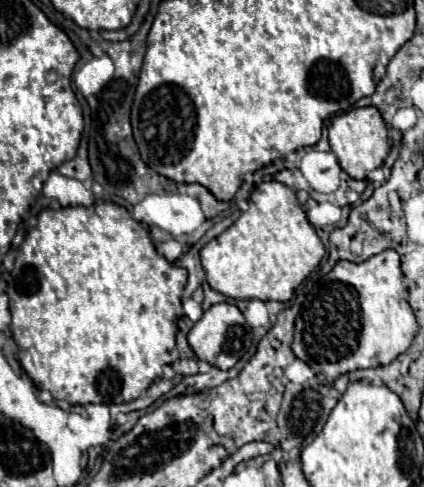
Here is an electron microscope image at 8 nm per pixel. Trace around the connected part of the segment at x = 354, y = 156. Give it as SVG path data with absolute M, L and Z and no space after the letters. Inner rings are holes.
M367 106L367 108L353 108L349 112L341 112L331 118L329 124L329 144L331 150L335 152L341 168L351 176L365 180L367 174L375 168L379 168L389 152L387 144L387 124L383 122L381 114L377 108Z

